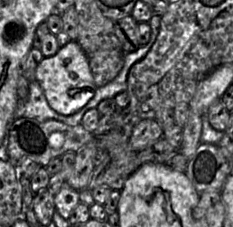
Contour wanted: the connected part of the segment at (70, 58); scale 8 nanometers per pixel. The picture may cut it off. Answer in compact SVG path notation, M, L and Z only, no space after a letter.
M76 40L60 47L53 56L44 57L36 68L35 81L43 89L49 106L62 115L78 112L90 101L98 88L94 82L88 56Z

